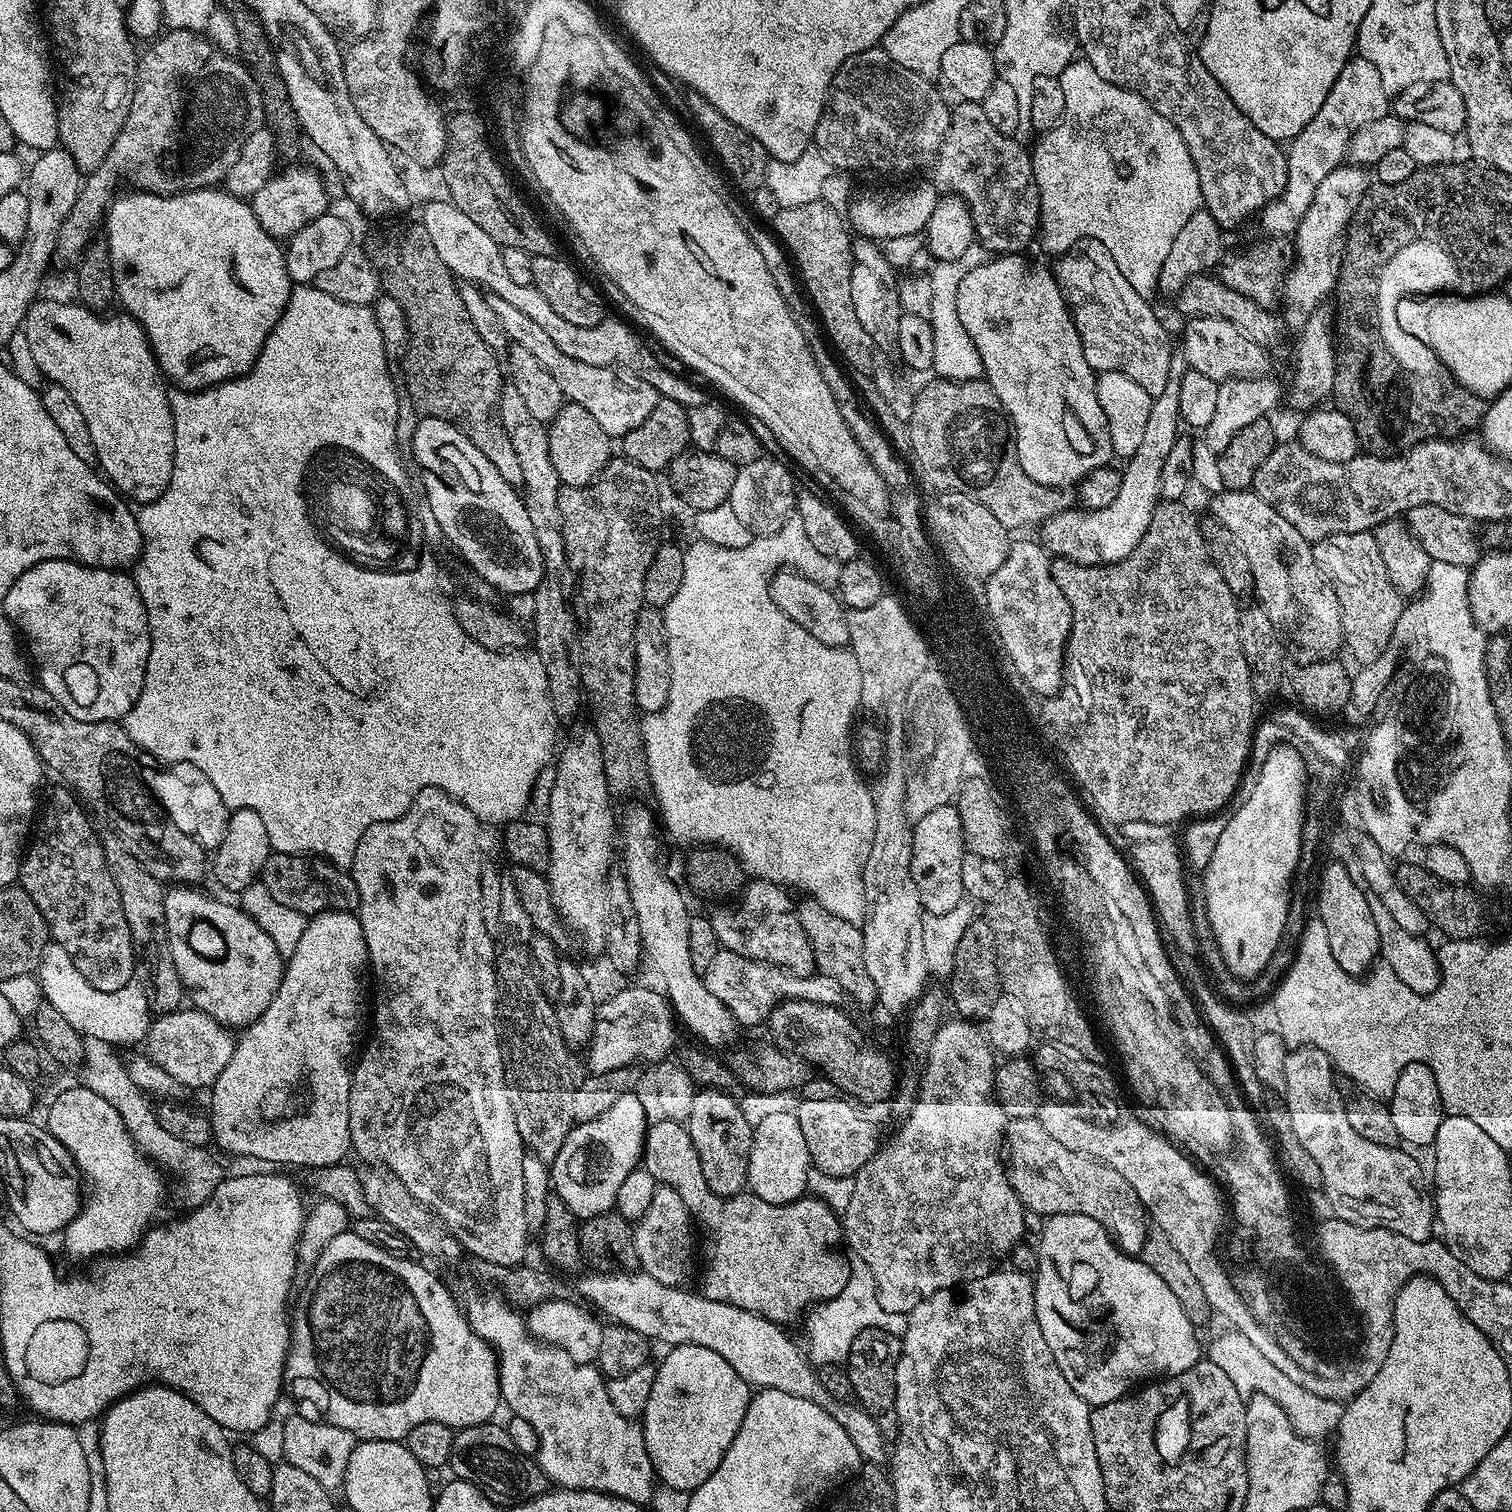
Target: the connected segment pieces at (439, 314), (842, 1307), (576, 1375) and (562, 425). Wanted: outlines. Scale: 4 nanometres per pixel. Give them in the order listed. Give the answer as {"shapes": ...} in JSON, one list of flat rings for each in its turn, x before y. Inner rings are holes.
{"shapes":[[[423,223,380,228,369,234,362,247,378,274,381,289,405,311,408,343,402,380,412,384,410,398,424,412,436,413,438,418,457,425,460,432,494,462,494,470,506,478,508,485,519,489,522,462,520,456,514,454,514,446,493,411,502,387,501,361,500,364,496,361,491,346,476,329,468,313,471,312,469,304,462,302,457,277,442,258,438,258,438,250,434,250,434,242,430,242]],[[849,1251,847,1258,850,1266,850,1278,846,1282,844,1289,842,1289,842,1294,838,1294,838,1298,830,1298,822,1304,815,1305,806,1316,806,1321,808,1320,808,1348,806,1344,806,1355,809,1361,816,1366,821,1364,843,1365,850,1354,850,1346,854,1346,854,1338,858,1338,858,1334,867,1328,881,1328,898,1337,904,1335,905,1321,897,1313,888,1312,880,1305,880,1299,876,1293,874,1274,870,1274,870,1266,866,1266,866,1262,862,1262,862,1258,858,1258,858,1254,854,1251]],[[492,1292,470,1301,468,1308,466,1304,468,1325,494,1346,496,1363,500,1366,500,1398,503,1407,508,1407,518,1419,525,1420,532,1427,532,1432,540,1443,540,1449,534,1452,534,1456,544,1475,557,1489,605,1492,608,1496,647,1505,652,1499,657,1478,652,1469,650,1454,646,1450,644,1429,635,1419,614,1410,604,1373,595,1363,579,1364,570,1358,570,1354,566,1354,566,1350,534,1339,528,1333,527,1319,507,1303,503,1295]],[[566,402,562,410,547,425,548,445,550,446,550,462,554,462,554,470,558,470,558,478,565,488,581,488,587,484,593,484,609,460,613,459,613,437,598,426,598,422,582,406]]]}

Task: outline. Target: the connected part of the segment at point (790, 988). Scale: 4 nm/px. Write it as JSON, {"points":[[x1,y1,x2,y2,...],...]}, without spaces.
{"points":[[721,948,710,967,702,973,706,990,730,1010,737,1025,760,1024,767,1021,772,1009,776,1007,778,998,786,1000,809,1000,819,1004,839,1005,842,993,838,982,819,974,811,976,795,976,785,968,776,968,773,964,763,964,761,960,742,958,742,954,734,954,728,948]]}

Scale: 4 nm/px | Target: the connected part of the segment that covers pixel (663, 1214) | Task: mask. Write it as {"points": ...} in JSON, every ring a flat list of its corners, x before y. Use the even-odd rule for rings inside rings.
{"points":[[659,1185,644,1214,635,1221,632,1234,633,1255,641,1271,663,1285,681,1287,688,1281,694,1256,694,1222,678,1192,668,1185]]}

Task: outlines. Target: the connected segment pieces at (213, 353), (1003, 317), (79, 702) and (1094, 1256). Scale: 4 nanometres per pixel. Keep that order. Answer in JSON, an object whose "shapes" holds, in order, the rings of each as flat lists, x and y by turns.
{"shapes":[[[223,187,195,188,192,192,174,192,171,196,160,196,156,192,129,191,129,196,117,195,108,206,106,213,106,229,108,237,106,243,108,253,112,259,114,282,116,283,116,298,127,315,133,316,148,335,148,341,156,360,160,363,160,370,169,381,172,380,177,389,199,390,213,388,223,380,232,380,236,376,245,376,254,366,260,356,262,346,270,334,272,327,280,321,280,316,286,310,288,299,293,290,293,282,288,276,284,261,284,248,277,237,266,234,254,214,251,203,247,199,231,196]],[[1000,254,975,264,962,282,958,282,958,319,966,326,970,342,978,346,984,367,983,379,988,381,1012,421,1022,470,1042,486,1063,488,1105,467,1114,453,1106,414,1102,414,1096,393,1097,373,1092,371,1090,362,1086,362,1082,338,1072,321,1064,292,1051,267,1031,264,1026,257,1024,254]],[[47,560,41,564,36,564,30,570,26,570,16,579,14,586,10,586,6,598,2,601,2,612,15,624,17,633,26,641,27,655,30,657,31,663,32,660,36,663,36,672,40,675,39,687,45,688,48,695,54,698,54,702,58,702,58,706,62,706,62,710,66,710,66,714,74,714,74,718,78,718,82,722,102,722,103,720,116,722,126,715,134,706,136,699,140,697,146,662,150,658,152,639,148,629,146,606,138,594,135,579,127,571,91,568,85,564,76,564,73,560]],[[1058,1214,1047,1217,1043,1224,1044,1233,1040,1236,1040,1244,1038,1243,1034,1269,1038,1326,1042,1326,1046,1346,1050,1346,1050,1354,1054,1354,1054,1362,1058,1362,1058,1370,1062,1370,1062,1374,1066,1374,1066,1382,1074,1386,1074,1394,1081,1396,1089,1406,1114,1402,1118,1398,1129,1395,1137,1385,1149,1378,1176,1376,1182,1370,1190,1370,1190,1366,1194,1366,1201,1360,1202,1344,1200,1348,1200,1340,1196,1337,1197,1325,1186,1314,1186,1310,1182,1310,1182,1302,1174,1298,1174,1293,1167,1288,1166,1282,1162,1282,1162,1278,1158,1278,1158,1274,1154,1274,1154,1270,1150,1270,1150,1266,1146,1266,1143,1260,1117,1248,1115,1240,1108,1235,1108,1231,1097,1220,1086,1218,1086,1214]]]}

